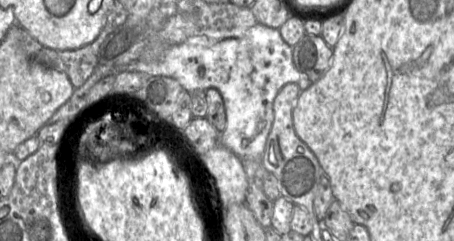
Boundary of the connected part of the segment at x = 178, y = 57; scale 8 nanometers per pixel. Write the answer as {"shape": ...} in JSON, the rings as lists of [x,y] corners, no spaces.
{"shape":[[[257,23],[244,37],[215,40],[206,36],[191,37],[181,44],[169,46],[159,61],[136,61],[126,66],[126,71],[136,71],[147,76],[167,76],[176,79],[189,93],[197,90],[217,89],[224,102],[226,128],[220,134],[219,143],[240,158],[261,158],[274,120],[273,102],[282,87],[295,83],[306,90],[312,82],[299,72],[293,63],[293,48],[282,38],[279,29]]]}

